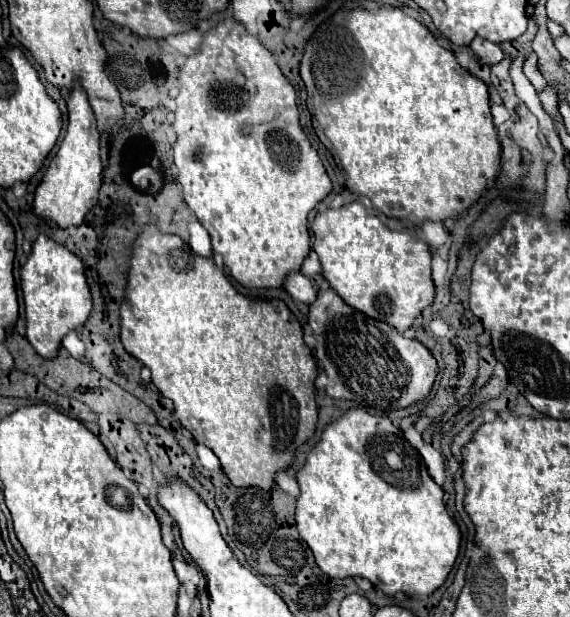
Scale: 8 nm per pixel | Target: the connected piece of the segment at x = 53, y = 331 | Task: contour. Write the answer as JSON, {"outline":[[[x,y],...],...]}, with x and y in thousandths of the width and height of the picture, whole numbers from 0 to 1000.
{"outline":[[[72,379],[58,395],[47,428],[37,434],[37,470],[47,509],[47,548],[68,577],[96,580],[107,551],[146,528],[163,502],[149,434],[114,399]]]}

